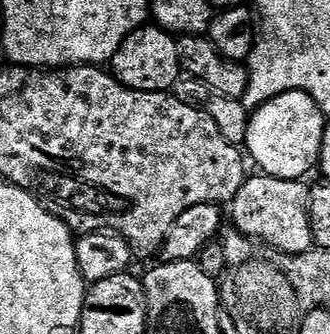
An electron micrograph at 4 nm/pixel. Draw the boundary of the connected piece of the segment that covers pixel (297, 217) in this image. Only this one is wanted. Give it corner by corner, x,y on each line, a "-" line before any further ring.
264,174
256,175
248,175
241,190
237,190
237,194
229,201
230,223
242,236
259,240
285,254
312,251
313,241
309,226
310,187
302,179
286,180

